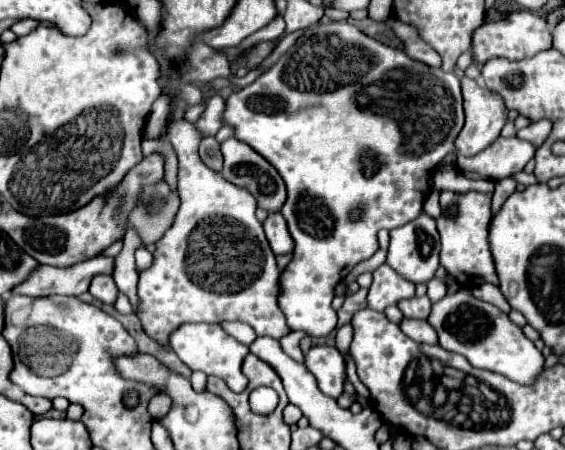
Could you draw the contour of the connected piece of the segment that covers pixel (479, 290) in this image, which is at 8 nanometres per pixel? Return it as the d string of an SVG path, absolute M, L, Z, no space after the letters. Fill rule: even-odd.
M482 283L482 285L474 287L474 289L472 289L472 293L476 293L476 297L480 297L480 299L484 299L484 301L492 303L492 305L496 305L496 307L498 307L498 309L502 309L504 313L510 313L510 309L512 309L512 307L508 305L506 297L502 295L502 291L500 291L500 287L498 287L498 285Z

